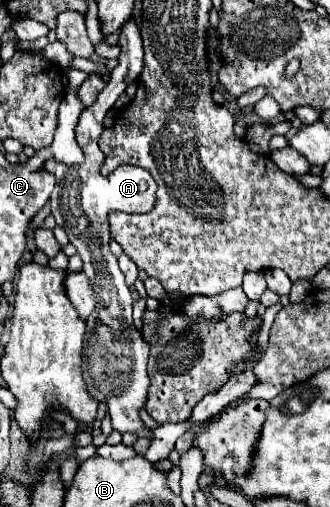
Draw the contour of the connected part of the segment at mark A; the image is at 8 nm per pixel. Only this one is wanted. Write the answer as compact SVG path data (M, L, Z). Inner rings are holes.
M130 17L126 19L126 23L122 25L120 29L120 57L118 57L118 65L112 69L110 73L110 81L106 83L106 87L102 89L102 93L98 95L96 103L92 107L86 107L80 115L80 121L76 125L76 141L84 153L84 163L82 165L74 165L74 167L68 167L68 165L62 165L58 161L52 161L48 159L44 163L44 171L52 173L56 177L56 187L50 195L50 207L52 207L52 215L56 219L56 223L66 231L70 243L76 247L78 255L82 257L82 263L84 263L84 273L88 275L90 279L90 285L92 289L96 291L96 311L92 311L92 315L88 317L86 321L86 333L84 333L84 359L82 359L82 375L84 375L84 381L86 381L86 387L88 387L88 393L98 399L100 403L106 403L108 407L108 413L110 413L110 419L112 419L112 427L118 431L118 433L132 433L134 437L146 437L152 441L152 431L144 425L144 421L140 419L140 409L144 407L146 403L146 395L148 395L148 387L150 387L150 377L146 373L146 361L148 361L148 351L150 351L150 345L144 341L142 333L134 329L134 323L132 323L132 295L130 295L130 289L128 285L124 283L124 275L118 267L118 259L112 255L108 243L110 243L110 231L108 231L108 213L110 211L140 211L140 213L148 213L152 207L154 207L154 197L156 197L156 181L152 179L152 175L148 171L144 171L142 167L134 167L134 165L122 165L118 169L114 169L110 175L100 175L100 165L104 163L104 153L100 151L98 147L98 137L100 133L104 131L104 117L106 113L112 109L114 101L126 91L126 85L128 83L134 83L142 71L142 57L144 57L144 51L142 51L142 37L140 37L140 31L138 31L138 25L136 21Z

